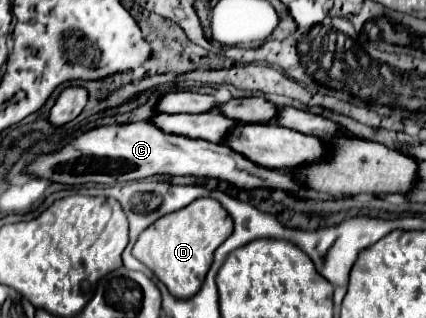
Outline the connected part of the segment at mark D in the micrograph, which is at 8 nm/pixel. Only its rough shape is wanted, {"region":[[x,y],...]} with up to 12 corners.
{"region":[[201,197],[159,217],[133,255],[173,297],[201,289],[231,235],[221,203]]}

